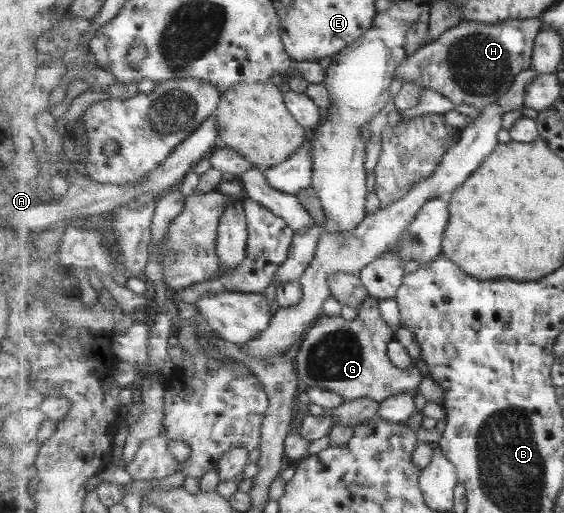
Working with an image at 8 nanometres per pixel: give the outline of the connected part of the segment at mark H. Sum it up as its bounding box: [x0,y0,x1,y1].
[395,17,543,112]

